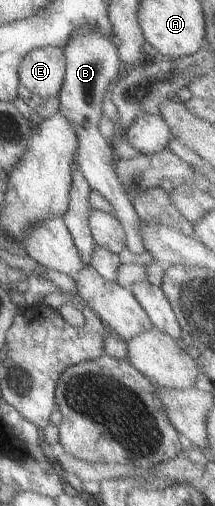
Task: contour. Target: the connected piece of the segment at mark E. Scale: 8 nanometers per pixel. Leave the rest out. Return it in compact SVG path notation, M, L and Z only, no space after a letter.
M42 45L29 50L17 68L20 87L48 99L56 97L65 73L63 48Z

